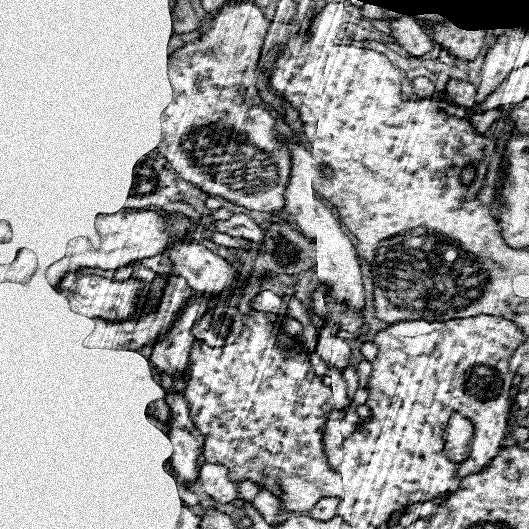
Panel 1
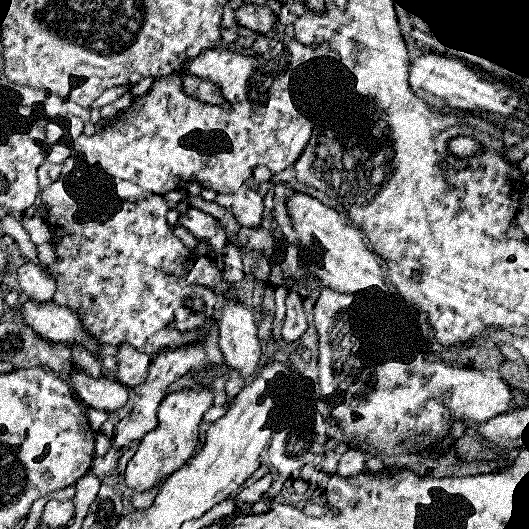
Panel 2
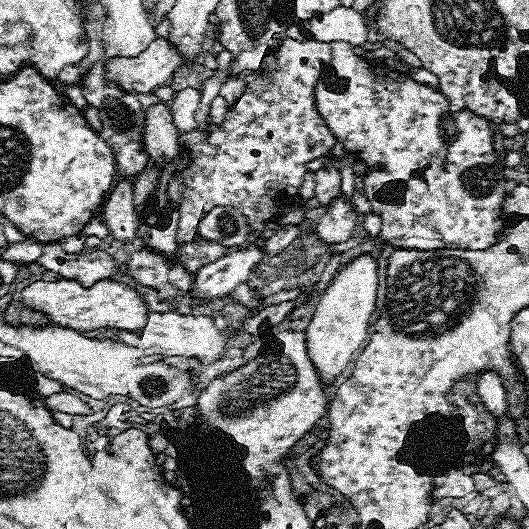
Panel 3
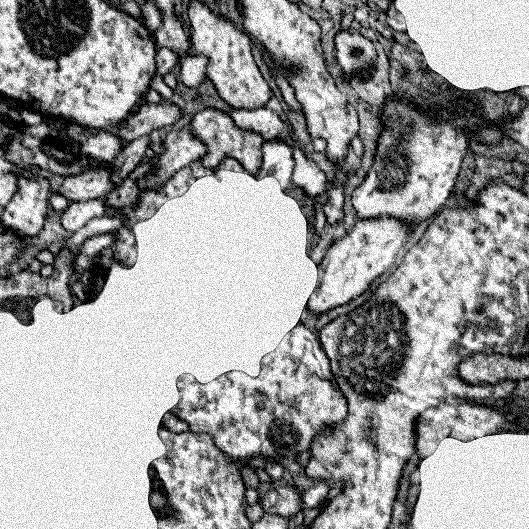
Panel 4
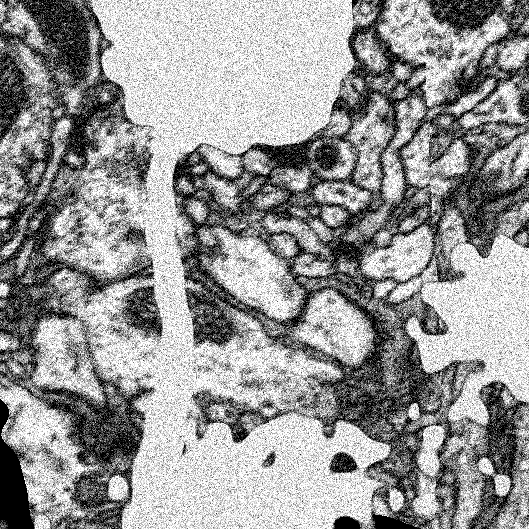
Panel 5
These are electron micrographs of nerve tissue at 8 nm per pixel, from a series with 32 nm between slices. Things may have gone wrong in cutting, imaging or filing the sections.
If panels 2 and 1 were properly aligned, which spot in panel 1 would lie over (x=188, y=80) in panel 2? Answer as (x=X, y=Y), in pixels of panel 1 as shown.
(x=462, y=456)

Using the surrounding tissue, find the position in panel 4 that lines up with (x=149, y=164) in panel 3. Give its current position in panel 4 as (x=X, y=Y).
(x=119, y=160)

